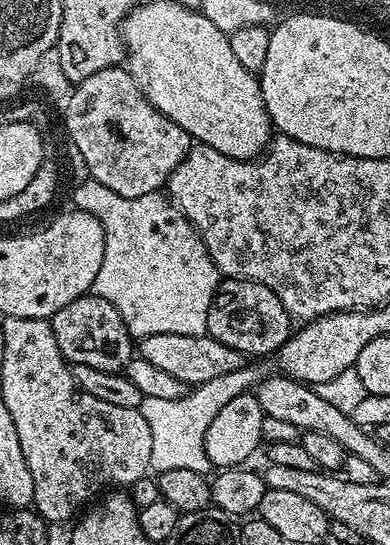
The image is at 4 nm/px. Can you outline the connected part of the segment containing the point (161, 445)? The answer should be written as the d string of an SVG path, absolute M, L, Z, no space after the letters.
M250 360L246 365L227 372L224 376L216 376L204 384L193 387L180 400L152 400L143 398L140 407L144 418L152 432L152 456L150 470L162 474L174 468L188 468L206 476L212 467L208 460L208 452L204 452L204 436L208 432L208 424L216 417L216 412L228 404L236 396L247 393L255 384L265 378L275 377L276 366L270 360Z

